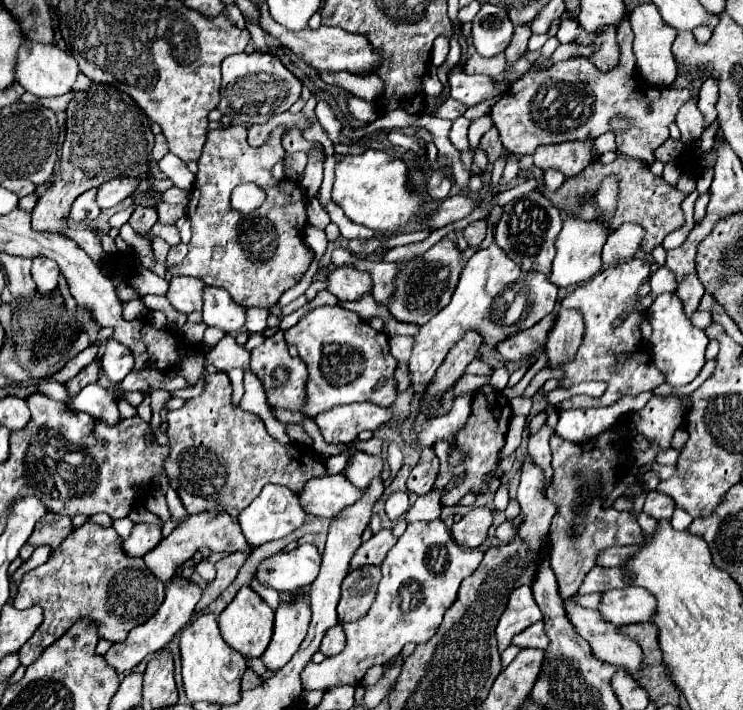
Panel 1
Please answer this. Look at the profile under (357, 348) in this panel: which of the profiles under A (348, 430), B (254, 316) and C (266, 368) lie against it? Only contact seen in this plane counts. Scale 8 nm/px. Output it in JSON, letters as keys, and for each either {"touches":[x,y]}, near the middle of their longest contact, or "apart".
{"A":{"touches":[351,403]},"B":"apart","C":{"touches":[306,380]}}

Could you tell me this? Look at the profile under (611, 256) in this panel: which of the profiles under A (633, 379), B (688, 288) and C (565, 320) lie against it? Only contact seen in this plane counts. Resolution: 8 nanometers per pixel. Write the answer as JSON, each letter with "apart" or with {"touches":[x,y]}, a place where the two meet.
{"A":{"touches":[624,261]},"B":"apart","C":"apart"}

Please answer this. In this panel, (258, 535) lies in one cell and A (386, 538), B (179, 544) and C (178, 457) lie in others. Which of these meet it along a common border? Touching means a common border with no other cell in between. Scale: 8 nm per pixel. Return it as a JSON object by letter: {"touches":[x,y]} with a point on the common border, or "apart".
{"A":"apart","B":{"touches":[243,534]},"C":{"touches":[261,491]}}

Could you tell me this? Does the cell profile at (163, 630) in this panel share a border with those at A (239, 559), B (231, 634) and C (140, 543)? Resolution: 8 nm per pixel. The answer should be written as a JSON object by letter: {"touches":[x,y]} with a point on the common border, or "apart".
{"A":{"touches":[199,601]},"B":"apart","C":"apart"}

